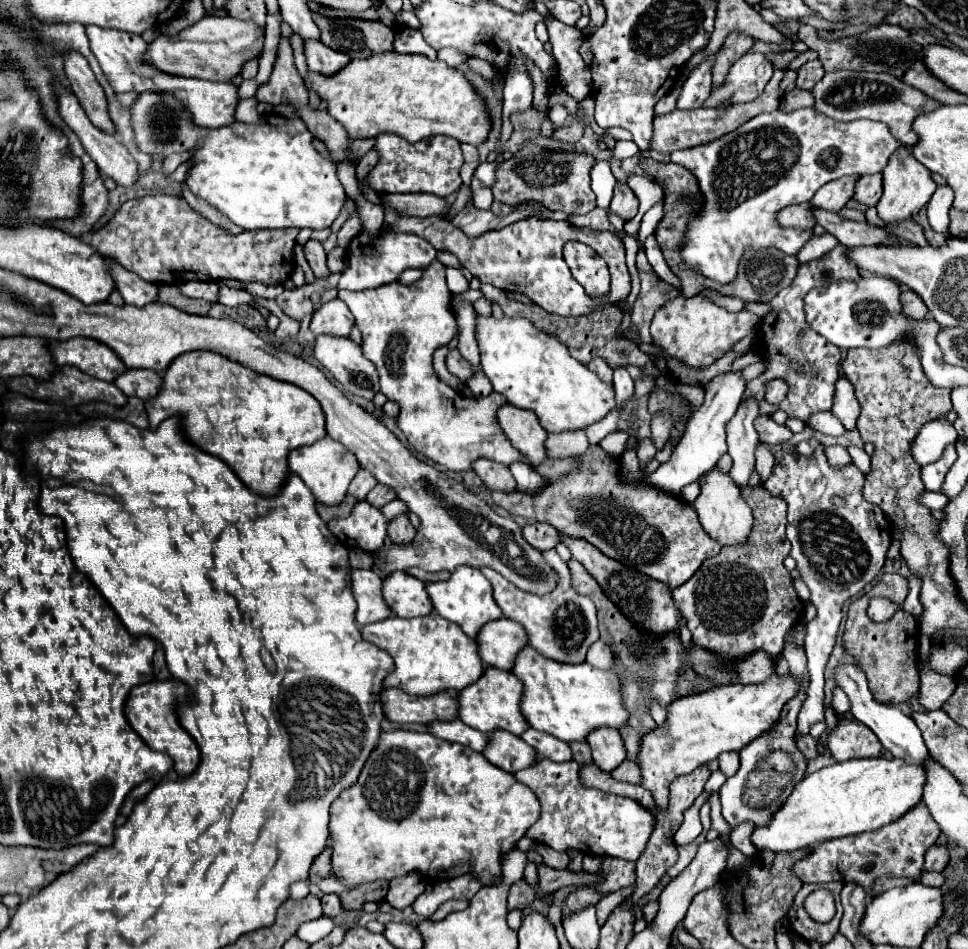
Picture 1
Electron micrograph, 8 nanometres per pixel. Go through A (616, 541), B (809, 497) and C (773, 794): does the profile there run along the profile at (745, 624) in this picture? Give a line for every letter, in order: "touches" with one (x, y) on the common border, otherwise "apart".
A: touches (695, 571)
B: touches (786, 515)
C: touches (786, 634)

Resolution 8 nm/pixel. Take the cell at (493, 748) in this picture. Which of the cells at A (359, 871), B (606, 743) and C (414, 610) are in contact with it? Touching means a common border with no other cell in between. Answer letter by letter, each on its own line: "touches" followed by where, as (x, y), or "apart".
A: touches (495, 765)
B: apart
C: apart

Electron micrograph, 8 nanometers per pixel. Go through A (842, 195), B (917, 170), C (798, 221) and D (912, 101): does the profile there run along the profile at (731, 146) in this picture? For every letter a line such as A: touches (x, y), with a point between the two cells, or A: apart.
A: touches (830, 181)
B: touches (890, 158)
C: touches (790, 227)
D: touches (858, 119)

